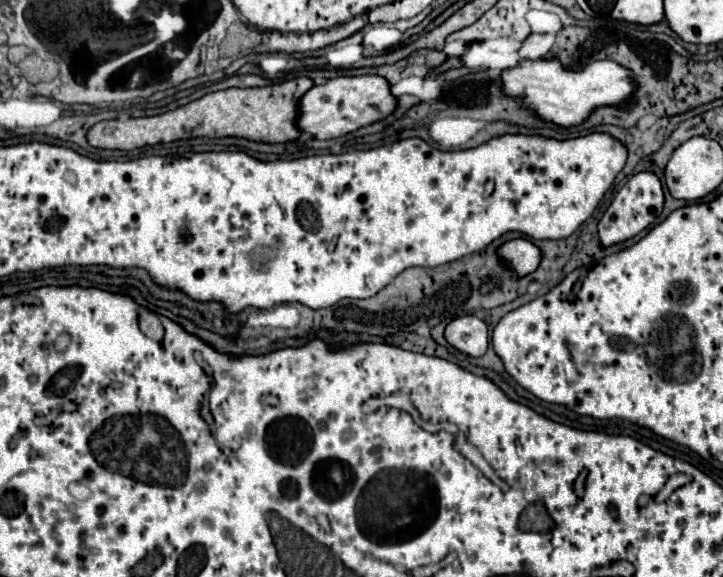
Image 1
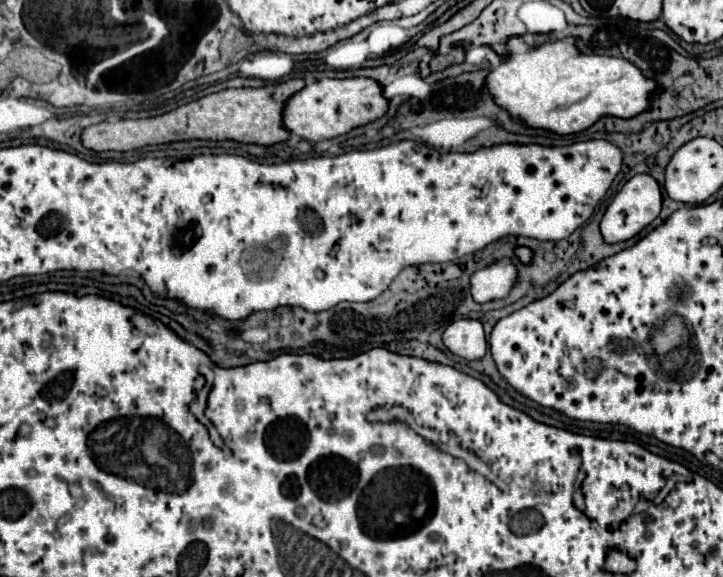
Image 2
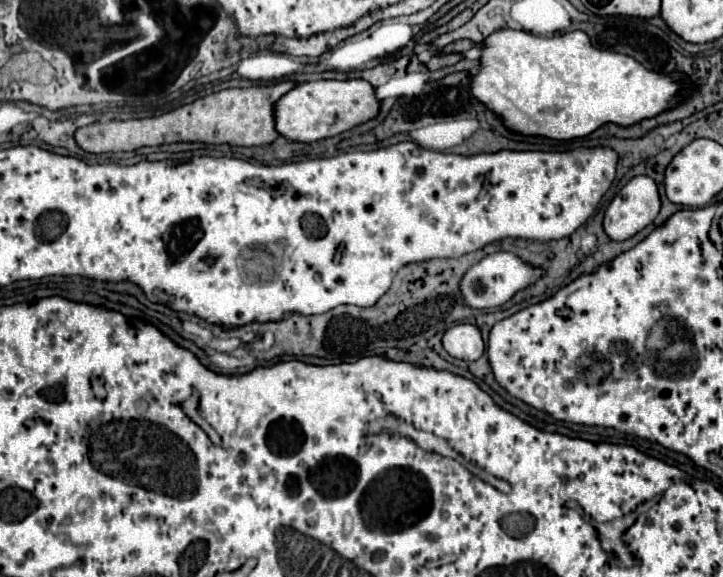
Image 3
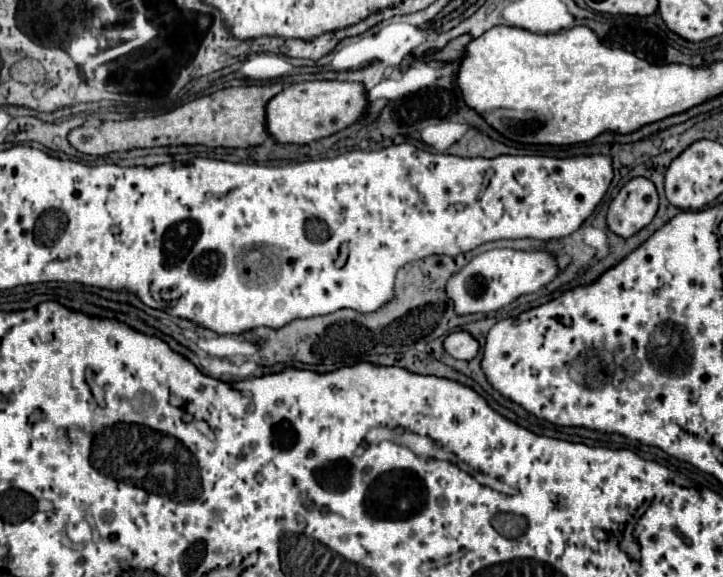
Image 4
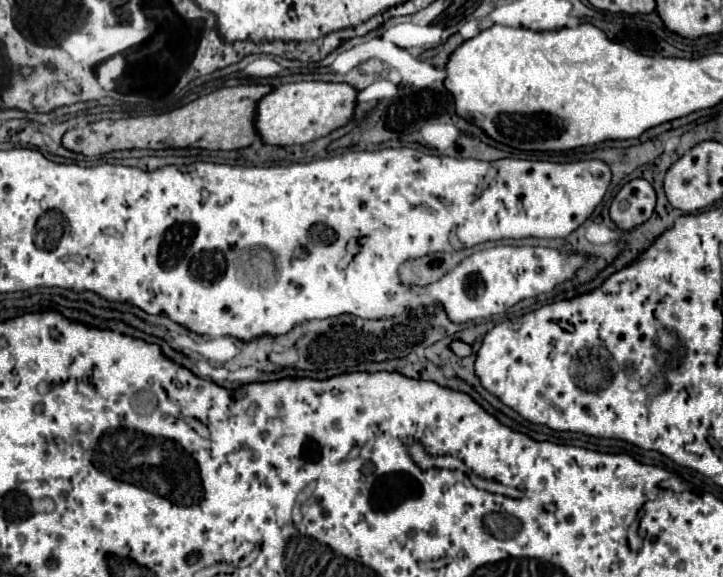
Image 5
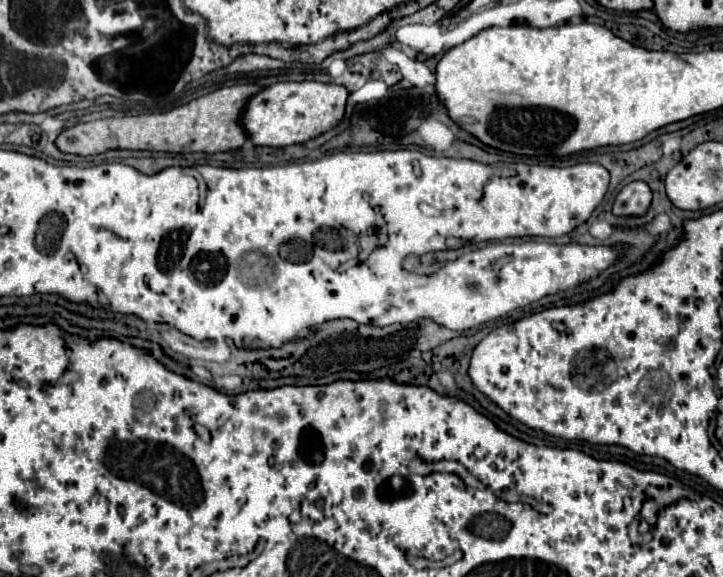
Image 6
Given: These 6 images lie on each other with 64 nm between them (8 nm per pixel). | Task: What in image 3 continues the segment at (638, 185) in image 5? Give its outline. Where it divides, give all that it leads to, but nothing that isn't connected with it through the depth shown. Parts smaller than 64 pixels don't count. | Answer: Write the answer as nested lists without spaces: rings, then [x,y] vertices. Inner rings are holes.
[[[648,176],[632,178],[610,202],[604,214],[604,230],[612,240],[628,240],[658,216],[660,196]]]

